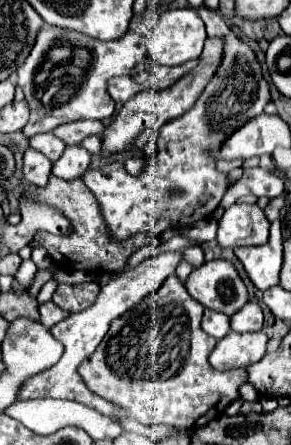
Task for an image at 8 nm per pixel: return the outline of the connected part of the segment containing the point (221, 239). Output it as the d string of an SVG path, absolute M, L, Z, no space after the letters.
M234 203L228 207L218 223L216 243L220 247L262 245L268 241L270 223L258 205Z

